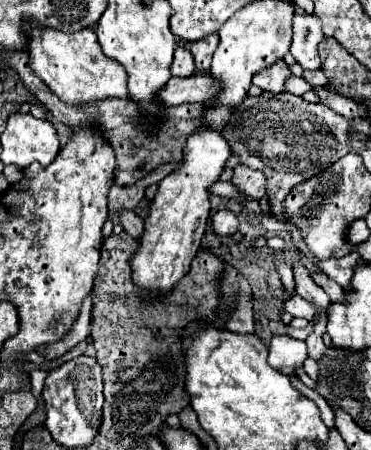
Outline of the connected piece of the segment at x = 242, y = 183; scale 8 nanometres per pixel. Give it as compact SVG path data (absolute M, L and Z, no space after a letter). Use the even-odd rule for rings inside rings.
M242 165L234 167L234 175L230 181L240 191L240 195L244 195L246 199L252 199L252 201L260 201L264 195L264 189L266 189L266 177L260 171L254 171L254 169L242 167Z

